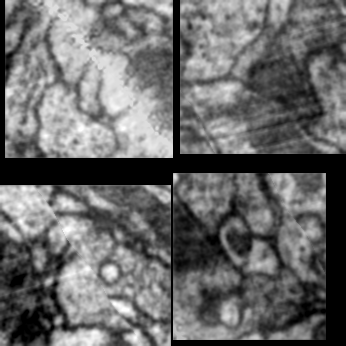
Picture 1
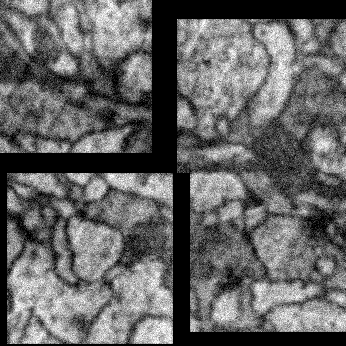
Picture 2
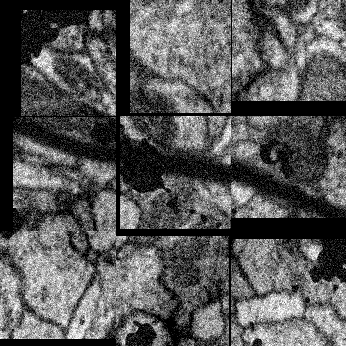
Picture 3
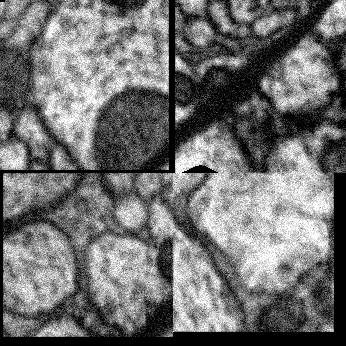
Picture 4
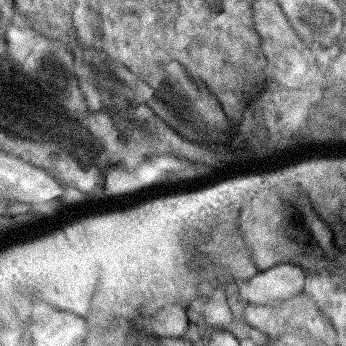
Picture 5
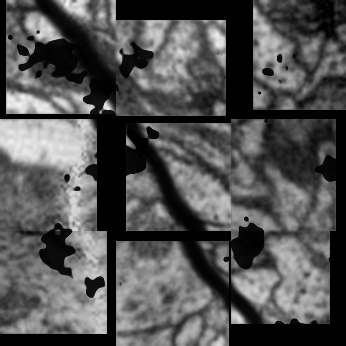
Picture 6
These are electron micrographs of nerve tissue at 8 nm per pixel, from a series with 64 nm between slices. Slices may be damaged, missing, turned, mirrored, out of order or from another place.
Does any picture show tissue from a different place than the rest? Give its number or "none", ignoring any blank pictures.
4

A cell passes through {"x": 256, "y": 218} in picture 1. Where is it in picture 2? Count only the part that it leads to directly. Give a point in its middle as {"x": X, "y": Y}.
{"x": 63, "y": 12}

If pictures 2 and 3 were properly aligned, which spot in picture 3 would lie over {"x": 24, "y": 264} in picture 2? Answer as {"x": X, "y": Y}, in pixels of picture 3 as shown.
{"x": 38, "y": 234}

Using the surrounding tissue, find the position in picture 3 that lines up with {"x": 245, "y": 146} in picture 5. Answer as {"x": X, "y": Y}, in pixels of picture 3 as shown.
{"x": 226, "y": 154}

